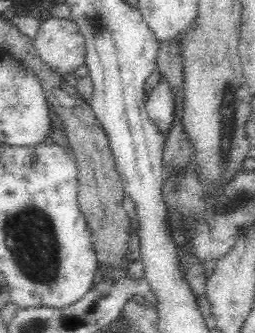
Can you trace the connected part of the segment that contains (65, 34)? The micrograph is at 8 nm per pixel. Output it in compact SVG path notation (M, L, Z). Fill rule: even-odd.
M50 16L47 20L41 20L34 45L40 58L59 73L75 72L86 58L83 35L69 18Z

